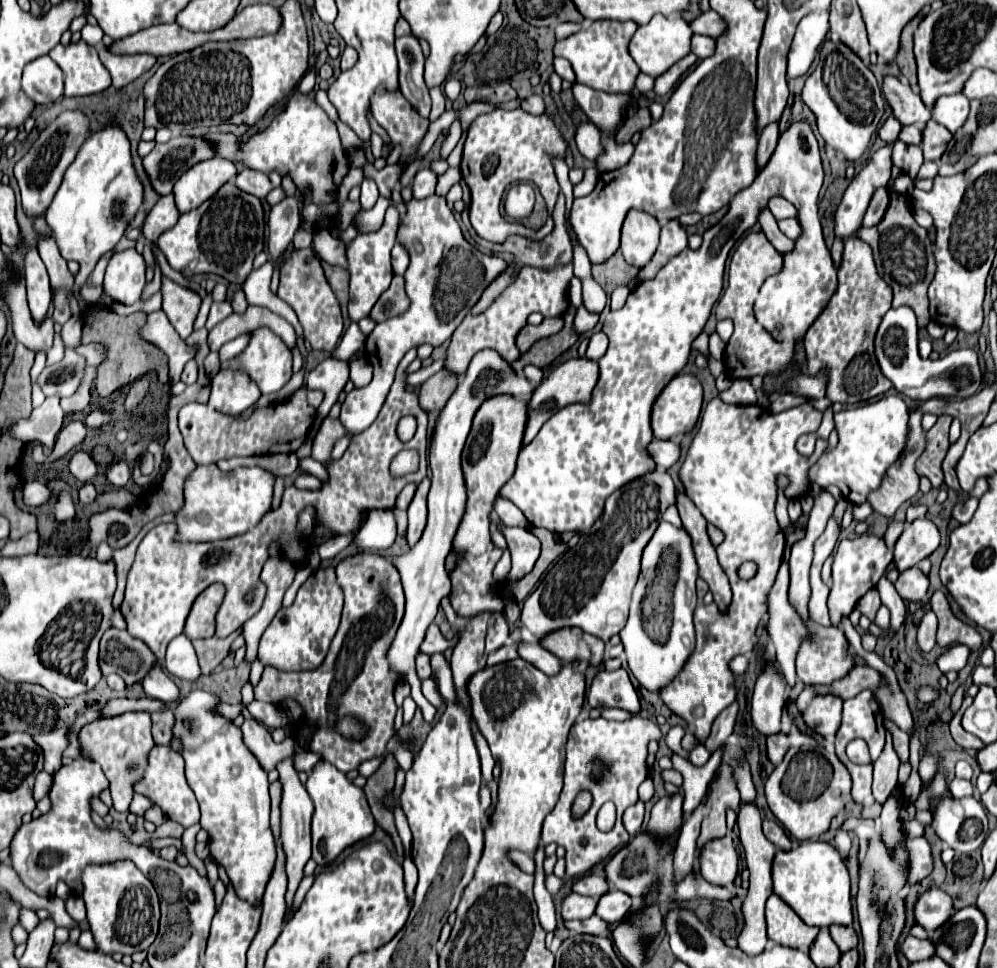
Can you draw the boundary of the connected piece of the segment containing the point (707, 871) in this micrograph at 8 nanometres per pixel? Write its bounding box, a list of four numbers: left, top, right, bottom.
[698,836,738,886]

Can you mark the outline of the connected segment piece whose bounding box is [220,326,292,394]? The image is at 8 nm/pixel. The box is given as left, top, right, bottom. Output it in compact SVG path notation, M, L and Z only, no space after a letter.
M264 326L264 328L256 328L250 334L248 346L236 358L224 362L220 370L240 370L258 384L262 394L272 394L272 392L278 392L278 388L282 388L292 376L292 352L282 342L282 338L278 338L270 328Z

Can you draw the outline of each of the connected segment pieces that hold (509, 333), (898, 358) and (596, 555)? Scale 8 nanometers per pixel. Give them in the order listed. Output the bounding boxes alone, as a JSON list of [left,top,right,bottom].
[[446,264,572,374],[874,306,980,400],[520,470,676,642]]

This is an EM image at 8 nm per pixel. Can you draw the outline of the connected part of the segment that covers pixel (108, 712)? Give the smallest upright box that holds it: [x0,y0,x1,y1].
[102,698,166,718]

